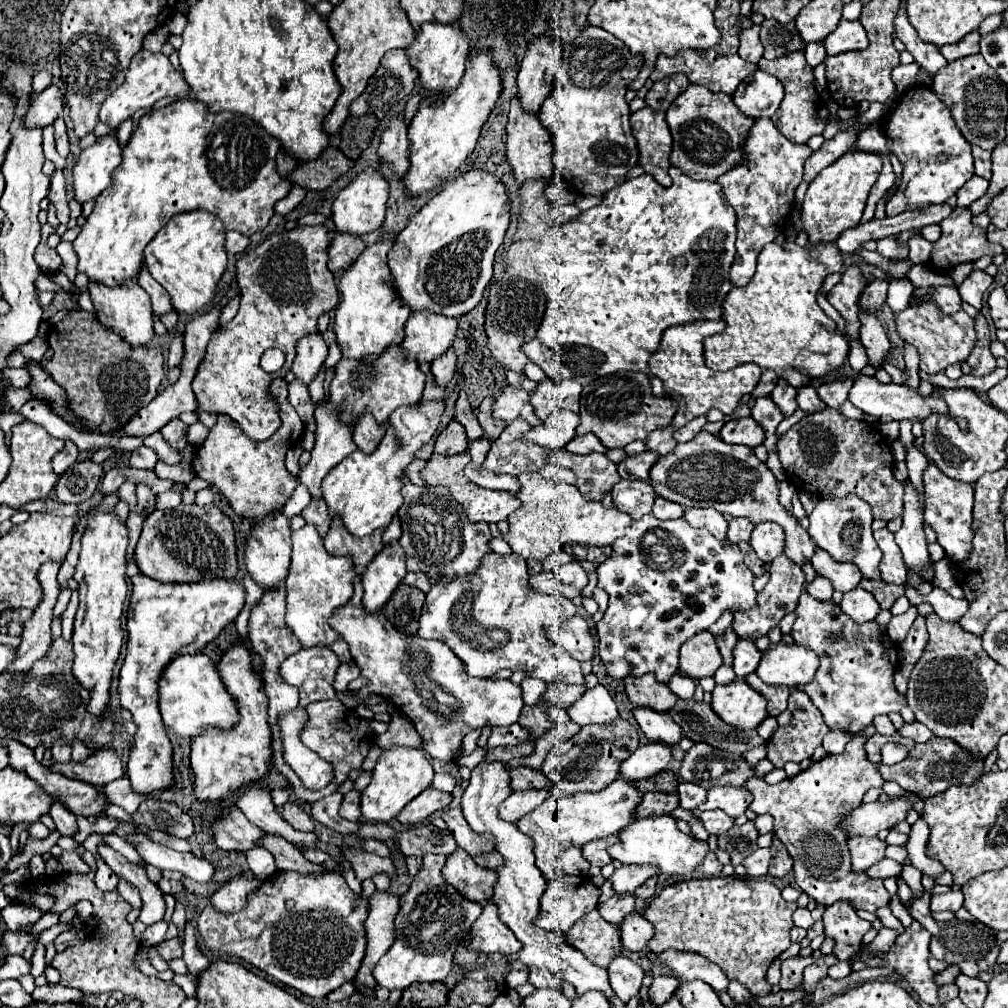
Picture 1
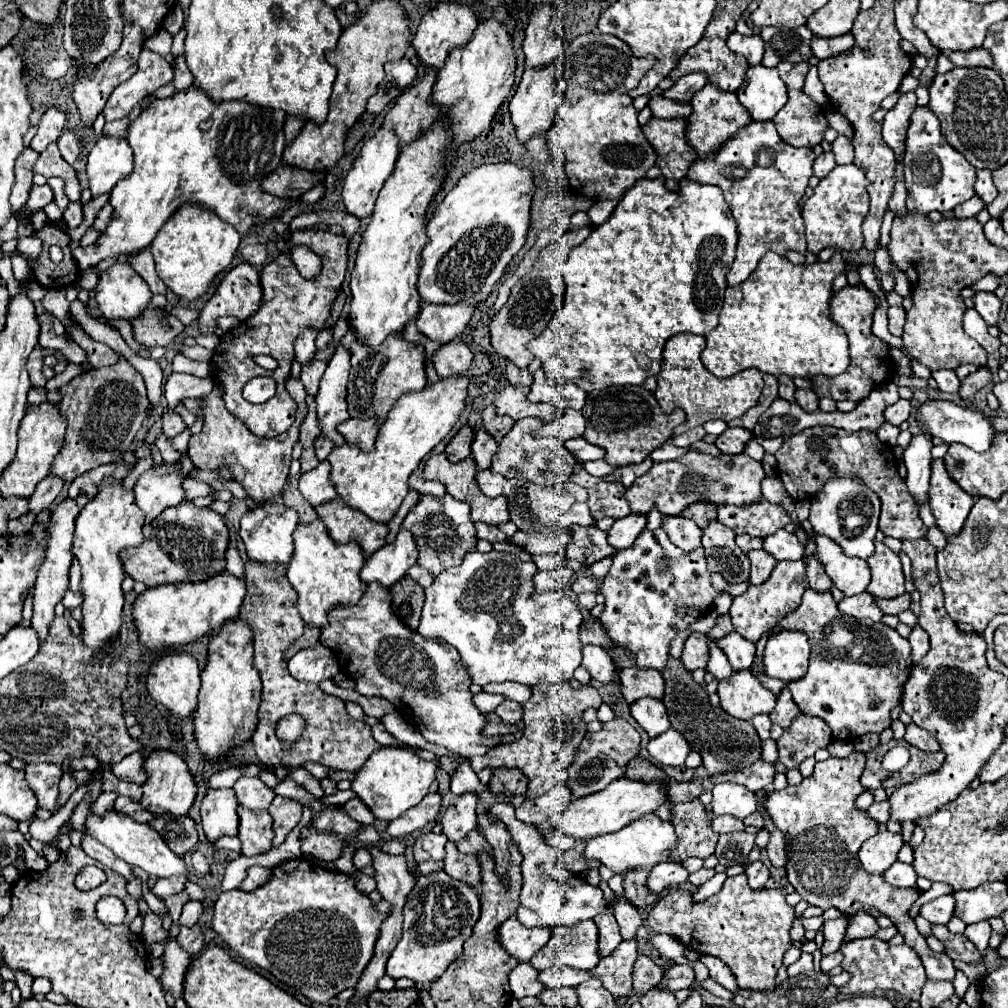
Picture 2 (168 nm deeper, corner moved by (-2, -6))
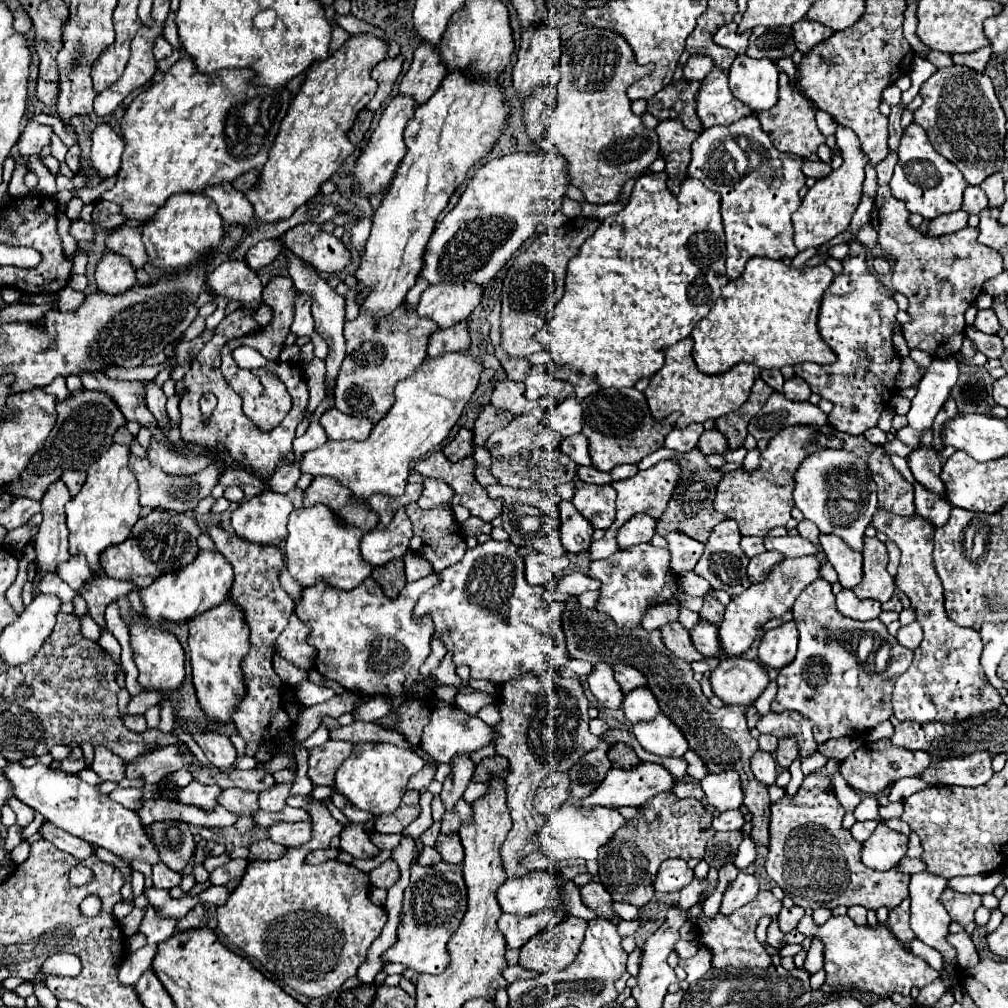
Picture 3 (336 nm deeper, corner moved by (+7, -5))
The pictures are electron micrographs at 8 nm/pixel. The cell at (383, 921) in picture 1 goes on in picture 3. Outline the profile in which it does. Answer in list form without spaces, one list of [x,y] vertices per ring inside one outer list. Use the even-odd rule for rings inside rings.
[[[349,823],[339,837],[341,837],[341,849],[351,853],[355,859],[373,859],[379,855],[379,849],[371,843],[361,823]]]

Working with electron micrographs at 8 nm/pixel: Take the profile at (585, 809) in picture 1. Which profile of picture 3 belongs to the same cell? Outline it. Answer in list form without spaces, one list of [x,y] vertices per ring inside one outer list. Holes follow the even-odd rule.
[[[641,763],[633,771],[609,769],[603,783],[581,801],[581,807],[583,807],[583,811],[591,811],[591,807],[611,807],[611,809],[619,809],[625,805],[641,807],[643,803],[647,803],[647,799],[653,799],[655,795],[659,795],[663,791],[671,791],[673,785],[675,785],[673,775],[659,763]]]

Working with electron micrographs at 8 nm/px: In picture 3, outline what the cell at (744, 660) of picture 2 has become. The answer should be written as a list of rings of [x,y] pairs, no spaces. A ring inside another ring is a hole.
[[[701,619],[701,623],[695,629],[691,629],[691,641],[693,641],[695,649],[699,653],[703,653],[705,657],[717,657],[717,659],[727,657],[727,655],[723,655],[717,627],[709,625],[705,619]]]

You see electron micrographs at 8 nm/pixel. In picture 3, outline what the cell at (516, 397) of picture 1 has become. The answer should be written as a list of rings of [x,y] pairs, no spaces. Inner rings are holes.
[[[505,379],[505,381],[497,383],[497,387],[493,389],[491,405],[499,407],[499,409],[505,409],[505,411],[509,411],[509,413],[513,413],[513,415],[523,415],[523,413],[527,413],[529,409],[539,407],[539,401],[529,401],[529,399],[525,399],[523,389],[525,389],[523,383],[515,383],[515,381]]]

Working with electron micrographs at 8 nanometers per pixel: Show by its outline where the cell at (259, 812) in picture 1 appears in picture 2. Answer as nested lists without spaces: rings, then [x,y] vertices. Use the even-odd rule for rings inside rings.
[[[242,776],[234,784],[234,792],[238,796],[238,802],[252,810],[266,810],[274,798],[274,792],[262,784],[260,778]]]

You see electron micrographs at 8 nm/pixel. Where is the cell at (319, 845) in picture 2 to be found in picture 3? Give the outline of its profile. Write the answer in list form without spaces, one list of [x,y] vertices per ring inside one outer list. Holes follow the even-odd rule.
[[[279,823],[269,829],[269,837],[285,847],[299,847],[311,841],[311,823]]]

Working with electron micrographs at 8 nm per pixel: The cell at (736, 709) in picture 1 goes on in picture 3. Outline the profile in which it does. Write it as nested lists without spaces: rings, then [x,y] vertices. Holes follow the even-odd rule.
[[[743,657],[723,659],[711,673],[713,693],[725,705],[749,707],[769,685],[765,669],[757,661],[747,661]]]

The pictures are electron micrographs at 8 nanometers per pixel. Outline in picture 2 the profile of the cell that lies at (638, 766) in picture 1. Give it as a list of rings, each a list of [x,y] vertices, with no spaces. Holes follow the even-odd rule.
[[[668,728],[664,734],[660,734],[656,738],[650,738],[650,742],[648,742],[650,756],[662,766],[680,766],[680,764],[684,764],[690,750],[692,750],[690,744],[674,728]]]

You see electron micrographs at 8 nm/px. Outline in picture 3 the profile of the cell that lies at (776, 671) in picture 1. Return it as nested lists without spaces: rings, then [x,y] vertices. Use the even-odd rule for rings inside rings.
[[[793,621],[767,631],[759,643],[759,661],[767,667],[787,667],[795,659],[797,651],[797,627]]]

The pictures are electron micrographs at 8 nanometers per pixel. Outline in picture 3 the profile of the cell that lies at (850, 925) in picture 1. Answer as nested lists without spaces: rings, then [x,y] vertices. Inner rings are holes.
[[[813,939],[811,943],[811,949],[809,949],[809,955],[805,959],[805,969],[809,973],[815,973],[819,969],[823,969],[823,941],[821,939]]]

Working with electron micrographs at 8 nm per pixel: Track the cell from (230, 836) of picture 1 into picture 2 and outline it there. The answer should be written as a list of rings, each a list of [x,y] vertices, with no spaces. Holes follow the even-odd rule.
[[[208,788],[202,806],[202,826],[206,838],[216,842],[220,836],[236,836],[238,834],[238,814],[236,814],[236,794],[232,788]]]

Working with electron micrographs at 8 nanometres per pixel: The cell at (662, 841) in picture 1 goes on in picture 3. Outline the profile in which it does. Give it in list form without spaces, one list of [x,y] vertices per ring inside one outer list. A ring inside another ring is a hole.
[[[579,799],[565,801],[557,813],[547,815],[545,827],[539,831],[539,849],[543,849],[553,861],[597,859],[599,847],[603,847],[603,843],[609,843],[611,835],[615,835],[615,831],[627,827],[629,823],[629,819],[625,819],[617,809],[595,807],[589,813],[581,813],[577,807],[579,807]]]

